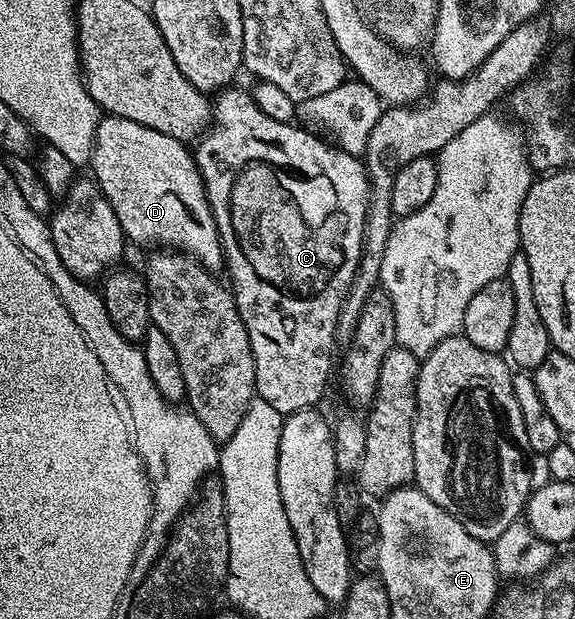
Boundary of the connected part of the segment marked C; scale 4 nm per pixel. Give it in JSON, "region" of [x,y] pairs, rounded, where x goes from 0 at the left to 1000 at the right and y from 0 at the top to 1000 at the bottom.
{"region":[[[397,139],[372,157],[370,199],[337,234],[336,250],[339,267],[344,268],[353,289],[353,299],[360,304],[360,325],[374,347],[374,363],[388,393],[391,439],[402,444],[398,464],[409,480],[412,501],[419,507],[419,520],[426,520],[426,533],[433,540],[433,559],[440,565],[443,586],[443,630],[449,645],[468,649],[475,662],[504,669],[517,662],[550,658],[557,651],[553,646],[560,643],[562,632],[569,627],[569,612],[576,607],[576,567],[581,565],[583,556],[586,557],[583,528],[590,519],[590,502],[624,436],[624,418],[631,409],[631,380],[638,334],[645,325],[645,297],[638,292],[638,273],[626,254],[610,252],[579,236],[572,239],[562,228],[532,213],[532,210],[537,212],[532,205],[518,207],[518,199],[497,200],[468,191],[468,186],[449,171],[435,147],[421,149],[409,141]]]}

